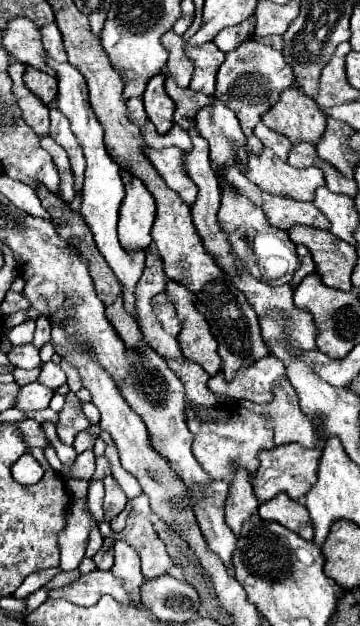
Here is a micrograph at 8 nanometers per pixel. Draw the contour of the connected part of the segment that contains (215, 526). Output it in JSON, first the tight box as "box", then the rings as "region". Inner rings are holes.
{"box":[196,482,236,572],"region":[[[216,482],[216,500],[208,504],[208,508],[196,508],[198,526],[202,530],[202,536],[208,544],[208,550],[220,556],[226,570],[232,572],[232,556],[236,550],[236,536],[232,536],[232,530],[224,524],[224,498],[228,494],[228,484]]]}

